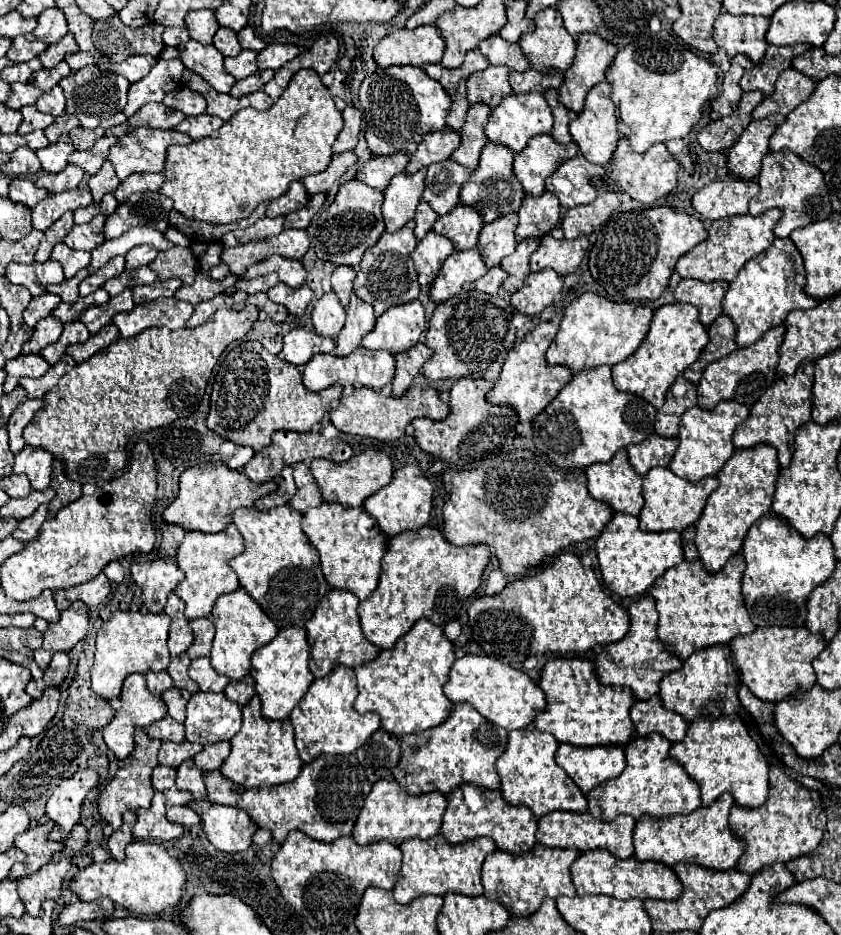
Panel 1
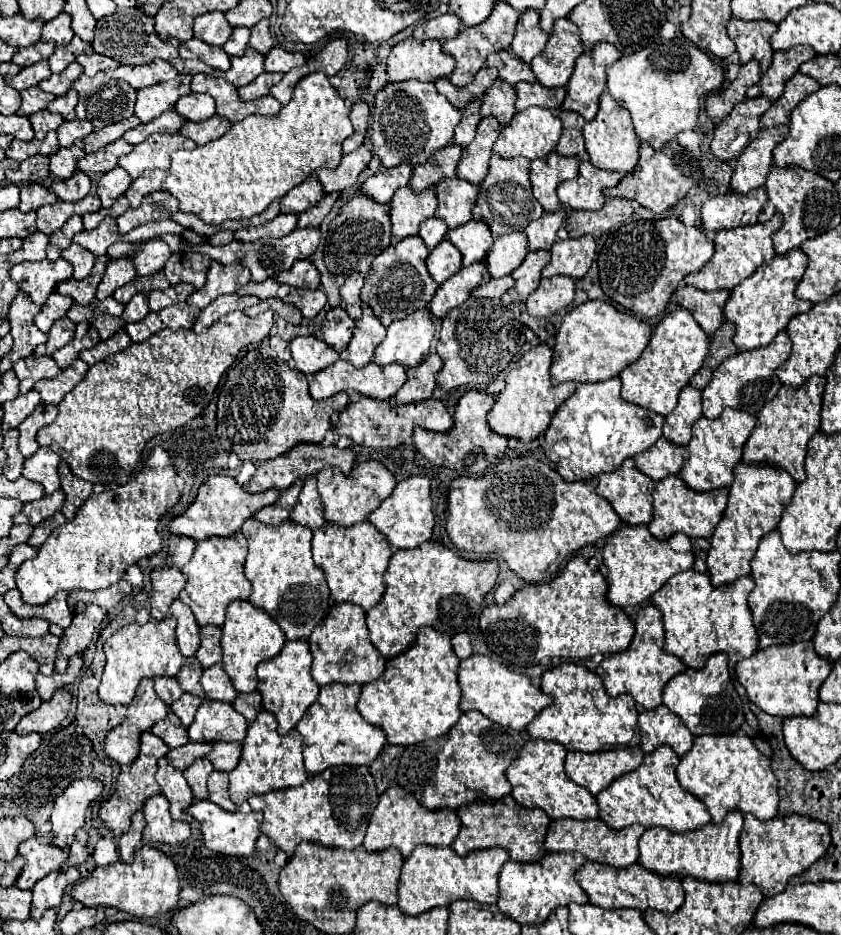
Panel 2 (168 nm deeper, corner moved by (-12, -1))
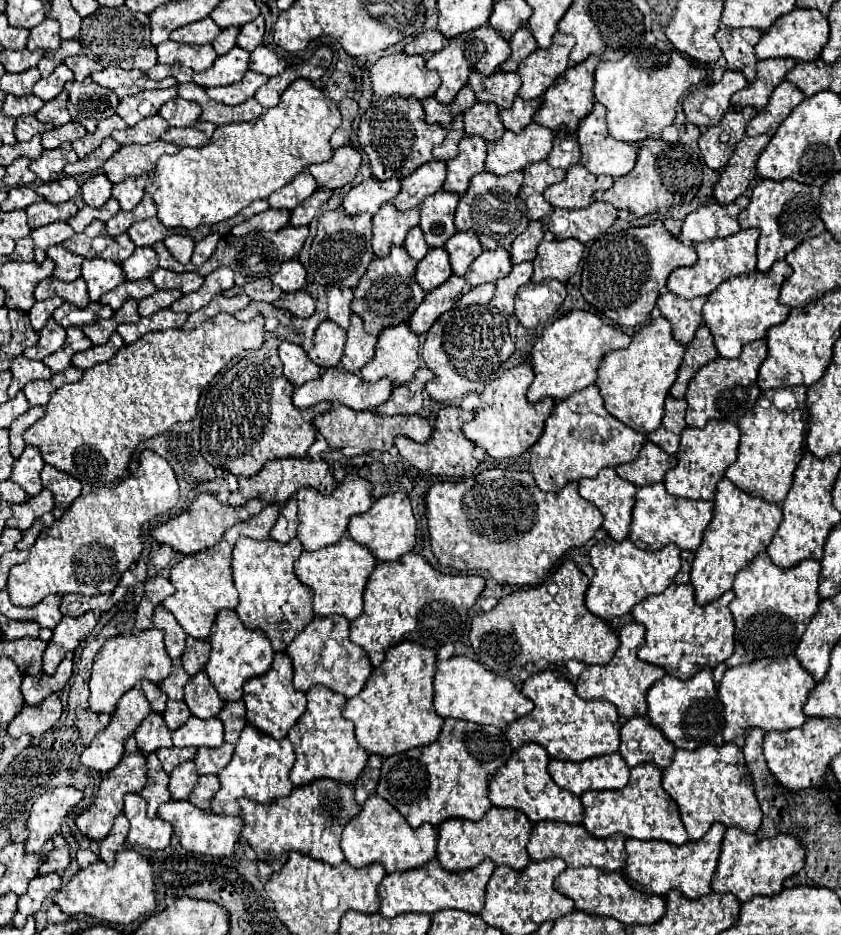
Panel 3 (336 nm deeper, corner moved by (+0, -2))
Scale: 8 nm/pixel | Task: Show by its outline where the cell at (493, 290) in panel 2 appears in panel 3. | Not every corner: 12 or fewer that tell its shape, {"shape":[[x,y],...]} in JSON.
{"shape":[[494,283],[472,287],[462,305],[486,305],[494,297]]}

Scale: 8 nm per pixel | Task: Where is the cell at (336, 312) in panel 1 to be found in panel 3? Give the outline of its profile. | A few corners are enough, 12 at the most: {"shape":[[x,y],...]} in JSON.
{"shape":[[320,323],[308,357],[318,367],[338,367],[346,331]]}

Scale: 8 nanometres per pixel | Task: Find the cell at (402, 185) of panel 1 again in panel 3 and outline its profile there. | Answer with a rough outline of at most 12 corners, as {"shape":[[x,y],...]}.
{"shape":[[384,203],[372,217],[376,257],[402,245],[420,211]]}

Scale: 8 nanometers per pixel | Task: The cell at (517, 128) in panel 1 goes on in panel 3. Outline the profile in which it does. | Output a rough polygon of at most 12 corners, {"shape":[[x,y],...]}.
{"shape":[[530,123],[488,143],[486,171],[506,175],[544,161],[554,133]]}

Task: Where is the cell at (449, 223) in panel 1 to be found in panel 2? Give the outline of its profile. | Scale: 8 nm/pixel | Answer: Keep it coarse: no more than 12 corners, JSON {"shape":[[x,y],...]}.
{"shape":[[470,220],[446,236],[466,266],[484,260],[494,242],[488,226]]}

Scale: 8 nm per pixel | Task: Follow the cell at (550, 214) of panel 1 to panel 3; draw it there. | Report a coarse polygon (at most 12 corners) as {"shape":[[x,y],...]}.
{"shape":[[530,221],[510,249],[512,263],[534,261],[544,237],[542,223]]}

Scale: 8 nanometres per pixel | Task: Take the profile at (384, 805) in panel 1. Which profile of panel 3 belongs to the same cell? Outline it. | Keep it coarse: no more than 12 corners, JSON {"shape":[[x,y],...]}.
{"shape":[[372,795],[342,833],[356,869],[410,871],[436,857],[436,827],[412,829]]}

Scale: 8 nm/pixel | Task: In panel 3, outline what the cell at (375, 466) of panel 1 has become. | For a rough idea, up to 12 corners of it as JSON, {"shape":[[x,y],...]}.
{"shape":[[344,477],[326,497],[296,493],[304,551],[340,541],[374,503],[372,485]]}

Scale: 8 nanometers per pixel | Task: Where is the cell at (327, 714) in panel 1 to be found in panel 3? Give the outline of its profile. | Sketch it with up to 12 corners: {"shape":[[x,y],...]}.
{"shape":[[316,685],[290,729],[294,787],[352,783],[368,753],[342,717],[346,697]]}

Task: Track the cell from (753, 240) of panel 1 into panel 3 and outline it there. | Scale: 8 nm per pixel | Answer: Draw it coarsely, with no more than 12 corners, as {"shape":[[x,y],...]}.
{"shape":[[758,229],[694,245],[698,261],[668,277],[682,299],[756,271]]}

